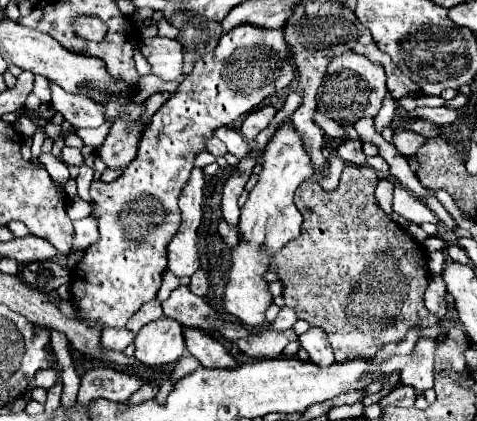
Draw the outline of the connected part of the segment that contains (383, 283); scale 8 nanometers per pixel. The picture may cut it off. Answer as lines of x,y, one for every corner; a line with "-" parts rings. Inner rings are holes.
347,164
343,166
339,186
331,192
323,190
315,180
305,180
295,190
295,206
303,214
301,234
287,242
271,260
271,270
283,282
285,306
293,308
311,326
321,326
329,334
339,364
355,358
373,358
383,344
403,340
411,328
421,330
437,322
423,304
423,292
429,284
427,252
377,206
373,196
377,182
379,174
373,168

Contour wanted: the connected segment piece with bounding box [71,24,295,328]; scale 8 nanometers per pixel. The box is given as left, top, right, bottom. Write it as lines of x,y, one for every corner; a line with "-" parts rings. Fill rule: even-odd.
239,24
219,38
219,44
213,52
199,58
179,88
167,98
167,102
153,114
149,126
143,132
139,152
131,166
111,184
93,180
91,198
95,202
93,214
97,216
99,240
85,250
83,262
71,274
71,294
75,312
79,318
101,320
105,326
123,328
127,320
149,300
155,298
161,286
161,274
167,268
167,242
177,234
181,214
177,206
179,190
187,182
189,172
193,170
193,156
201,150
203,138
211,136
211,130
229,126
241,116
257,108
265,98
283,90
295,78
295,66
291,58
289,44
285,42
283,30
259,28
255,24

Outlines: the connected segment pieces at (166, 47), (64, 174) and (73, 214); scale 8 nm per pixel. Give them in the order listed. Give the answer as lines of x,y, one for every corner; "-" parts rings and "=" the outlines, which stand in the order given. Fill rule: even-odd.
155,36
141,42
141,52
161,80
177,80
183,74
183,52
177,40
=
41,153
39,160
45,165
46,170
57,185
64,186
70,179
68,168
51,153
=
74,197
67,204
67,215
73,220
79,220
79,218
85,218
91,214
91,204
80,198

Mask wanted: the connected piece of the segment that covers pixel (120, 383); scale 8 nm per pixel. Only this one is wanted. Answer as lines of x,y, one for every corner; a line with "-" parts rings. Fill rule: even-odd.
97,366
81,378
77,400
85,404
91,398
111,398
113,402
127,402
131,394
141,388
141,384
145,384
145,380
135,374
125,374
109,366

